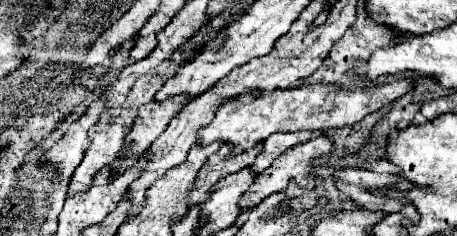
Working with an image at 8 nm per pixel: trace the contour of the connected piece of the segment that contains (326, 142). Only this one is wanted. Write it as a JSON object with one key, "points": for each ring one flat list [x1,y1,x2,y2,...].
{"points":[[320,134,318,138,294,146,290,152,276,158,268,170,258,174,256,182,244,194,240,208,248,210,252,206,258,206,266,196,284,190,290,178,294,178,300,186,308,188,308,176,314,166,312,162,320,156,330,156,332,150,334,150,334,140,330,140,326,134]]}

